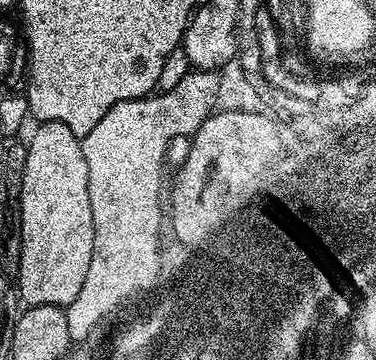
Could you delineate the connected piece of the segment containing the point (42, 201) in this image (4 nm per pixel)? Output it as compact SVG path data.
M43 122L35 125L34 135L26 146L26 159L22 162L22 191L20 191L20 224L22 251L20 270L16 277L19 299L26 306L60 306L65 308L76 300L88 264L92 264L94 221L92 200L88 200L88 160L82 151L82 139L75 136L68 124Z

